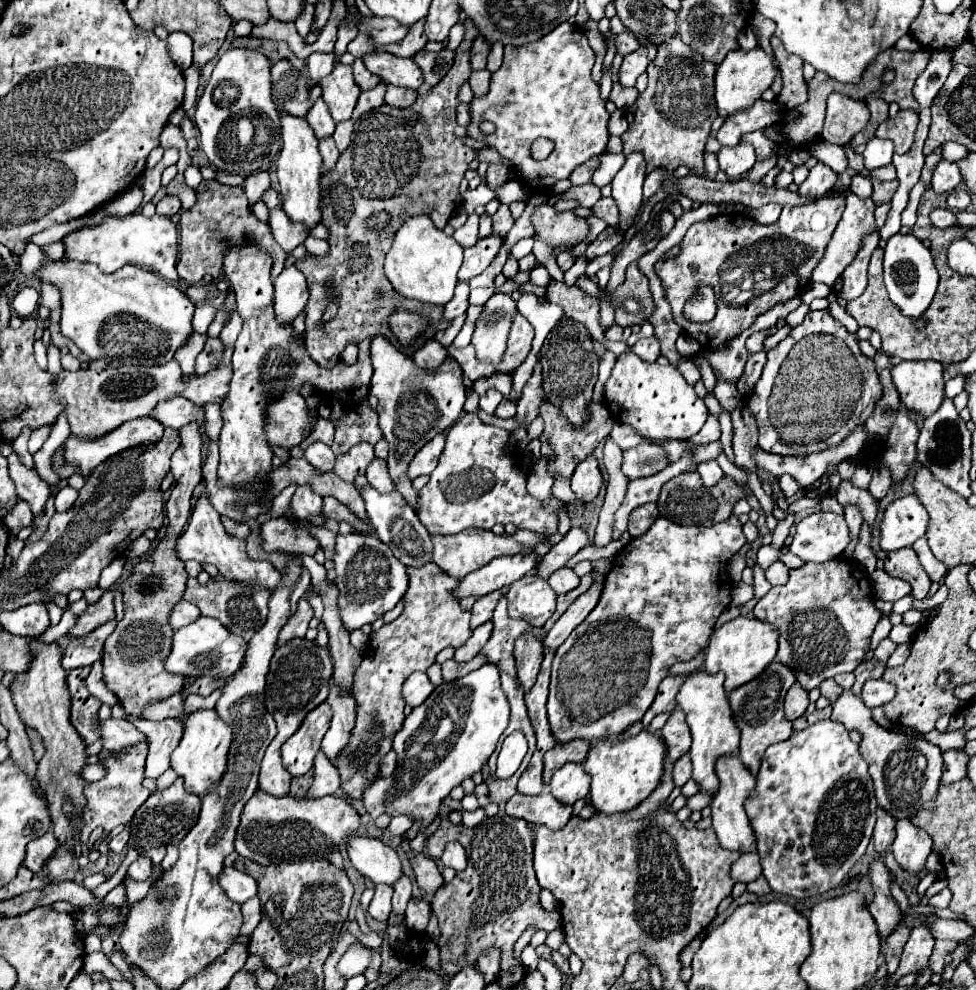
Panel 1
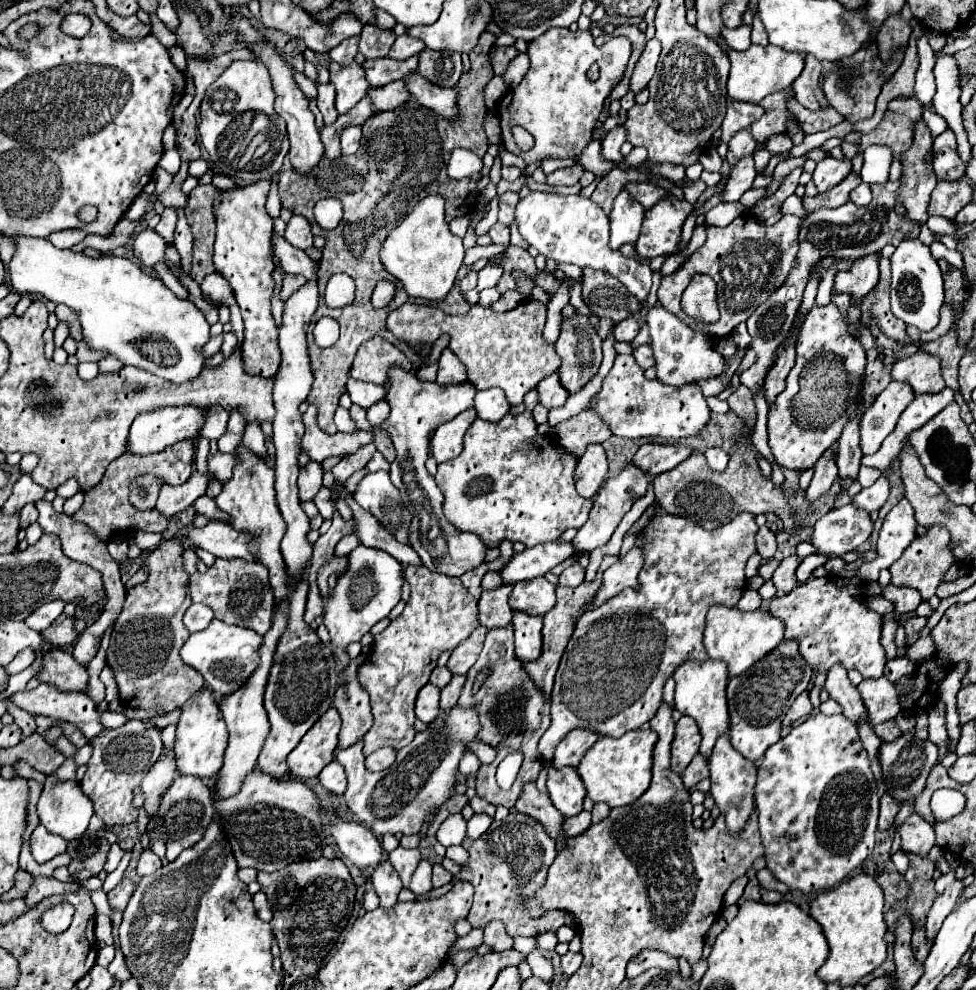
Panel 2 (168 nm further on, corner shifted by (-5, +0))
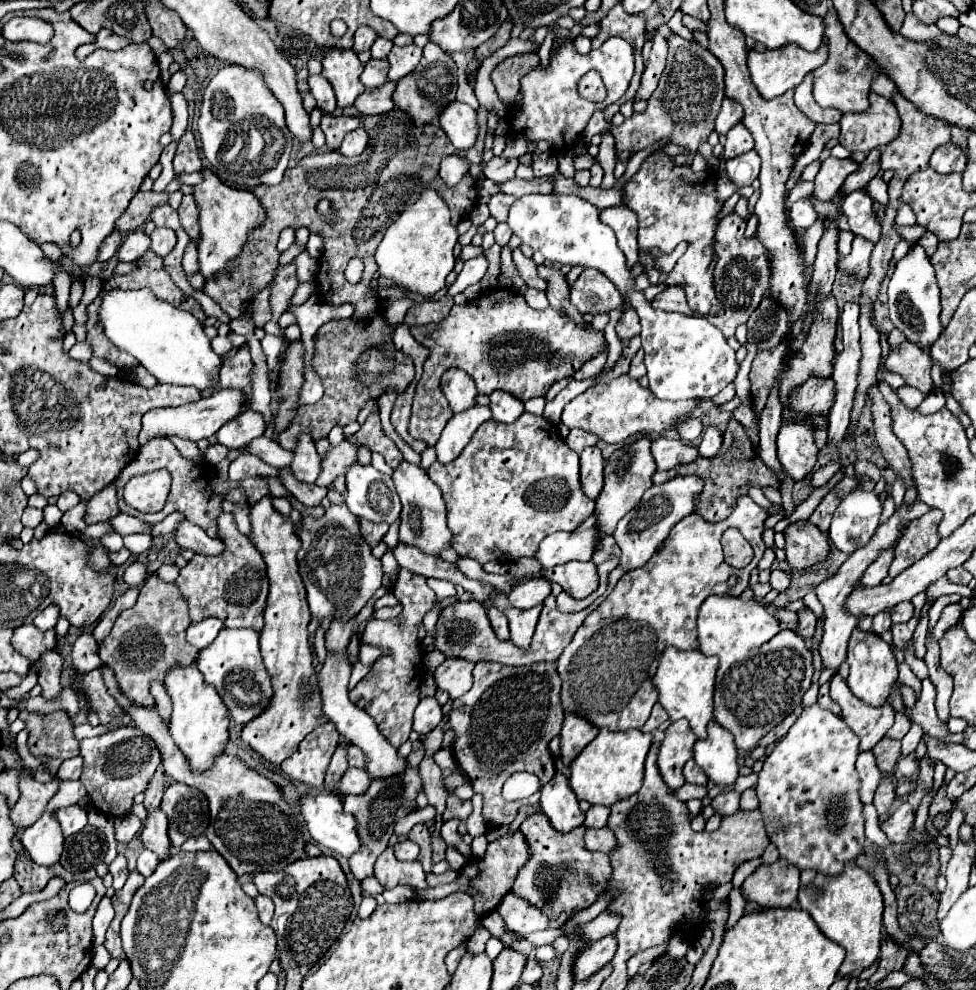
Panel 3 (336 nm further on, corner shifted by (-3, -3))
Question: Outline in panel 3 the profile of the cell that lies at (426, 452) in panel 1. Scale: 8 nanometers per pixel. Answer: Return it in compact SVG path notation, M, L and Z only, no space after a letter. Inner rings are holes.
M472 406L472 410L454 414L434 446L436 454L438 454L438 462L448 464L448 462L456 460L462 454L462 450L466 448L466 444L470 442L476 428L486 420L490 420L488 406Z

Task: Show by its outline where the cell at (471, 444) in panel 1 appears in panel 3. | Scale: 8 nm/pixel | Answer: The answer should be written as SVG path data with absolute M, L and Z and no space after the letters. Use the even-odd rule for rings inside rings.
M524 412L512 424L498 424L494 420L484 422L458 460L450 464L434 462L428 468L428 476L442 488L448 510L448 528L454 534L452 548L460 556L486 564L492 560L510 562L522 556L532 558L542 538L560 530L572 532L594 512L594 500L580 490L578 470L578 454L566 446L558 426L542 416Z

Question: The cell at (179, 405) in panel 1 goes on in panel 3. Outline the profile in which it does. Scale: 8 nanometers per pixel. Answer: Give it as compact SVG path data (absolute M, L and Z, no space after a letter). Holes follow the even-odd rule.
M244 410L242 414L238 414L238 418L234 418L234 422L226 422L226 426L218 430L216 438L222 446L240 448L240 446L246 446L250 440L262 436L264 428L266 426L260 412Z

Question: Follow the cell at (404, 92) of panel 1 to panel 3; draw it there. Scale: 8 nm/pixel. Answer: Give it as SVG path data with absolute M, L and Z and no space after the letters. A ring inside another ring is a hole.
M388 82L376 90L366 90L356 98L354 106L362 116L374 116L374 114L390 112L394 108L394 100L392 100L394 90L396 90L396 82Z

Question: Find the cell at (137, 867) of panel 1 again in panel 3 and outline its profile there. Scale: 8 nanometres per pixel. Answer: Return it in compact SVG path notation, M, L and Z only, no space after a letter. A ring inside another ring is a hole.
M144 850L140 856L138 856L138 872L142 876L150 876L154 872L158 864L158 858L154 858L154 852L152 850Z

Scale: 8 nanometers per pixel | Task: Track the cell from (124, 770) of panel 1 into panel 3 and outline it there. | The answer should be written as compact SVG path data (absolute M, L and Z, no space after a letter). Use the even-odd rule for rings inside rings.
M122 726L96 738L80 740L80 754L84 758L84 772L80 782L88 790L92 806L108 816L126 816L132 808L132 798L144 792L162 758L148 734L136 726Z

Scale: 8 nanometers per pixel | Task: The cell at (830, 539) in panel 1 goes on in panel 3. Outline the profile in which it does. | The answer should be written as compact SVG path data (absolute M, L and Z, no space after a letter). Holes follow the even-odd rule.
M850 492L834 512L828 530L832 544L844 554L866 546L878 528L880 512L882 502L874 492Z

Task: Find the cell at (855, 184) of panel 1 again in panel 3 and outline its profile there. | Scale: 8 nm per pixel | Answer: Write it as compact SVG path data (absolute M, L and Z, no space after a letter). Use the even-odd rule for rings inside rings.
M856 190L842 200L842 212L848 216L850 230L868 238L870 242L878 242L880 224L872 214L872 198L864 190Z

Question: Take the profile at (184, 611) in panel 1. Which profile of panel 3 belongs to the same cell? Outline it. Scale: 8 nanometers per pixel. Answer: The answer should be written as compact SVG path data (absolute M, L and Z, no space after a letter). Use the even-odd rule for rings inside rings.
M206 618L202 622L192 622L186 630L186 638L192 646L196 646L198 650L202 650L204 646L212 644L212 640L218 636L220 628L222 628L222 620L218 618Z

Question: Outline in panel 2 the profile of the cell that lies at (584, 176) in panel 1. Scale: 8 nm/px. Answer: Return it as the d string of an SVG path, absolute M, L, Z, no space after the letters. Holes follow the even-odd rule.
M572 165L568 169L556 169L554 173L550 173L546 177L546 185L550 185L550 187L554 187L554 185L574 185L574 183L578 183L582 171L584 171L584 167L580 167L580 165Z

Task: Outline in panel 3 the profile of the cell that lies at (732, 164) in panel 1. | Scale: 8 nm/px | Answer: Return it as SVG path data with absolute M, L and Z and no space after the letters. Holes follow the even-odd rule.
M736 124L728 134L726 134L726 144L724 144L724 158L734 158L734 156L740 156L740 154L746 154L754 148L754 140L752 140L752 134L742 126L742 124Z

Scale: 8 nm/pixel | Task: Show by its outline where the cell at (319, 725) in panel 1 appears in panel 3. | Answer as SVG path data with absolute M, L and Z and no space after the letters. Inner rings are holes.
M328 720L300 742L298 750L282 762L282 770L292 780L300 780L310 788L322 788L328 762L338 742L340 734L338 730L334 730L334 724Z

